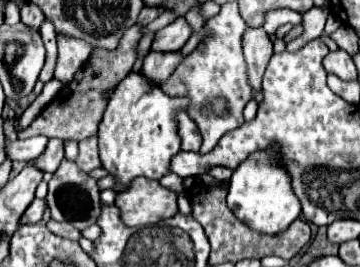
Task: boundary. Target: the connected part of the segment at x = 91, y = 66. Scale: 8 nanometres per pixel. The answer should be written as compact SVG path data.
M135 24L125 30L121 42L113 50L105 48L93 48L87 64L75 74L75 78L61 88L61 92L43 108L43 112L31 122L31 126L23 132L19 132L19 138L33 138L33 136L47 136L47 138L59 138L63 144L69 140L81 142L93 134L97 134L98 126L103 116L103 110L107 106L109 92L131 72L135 60L137 60L137 44L141 40L141 24Z

